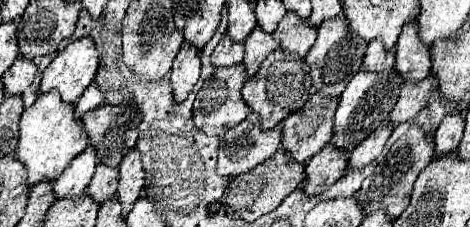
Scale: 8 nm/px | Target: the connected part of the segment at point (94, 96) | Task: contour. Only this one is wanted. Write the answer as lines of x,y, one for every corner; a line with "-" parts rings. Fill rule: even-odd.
90,83
90,87
82,93
82,99
78,99
76,115
82,117
84,113
96,109
102,103
104,103
104,95
102,95
102,91
98,91
98,83

